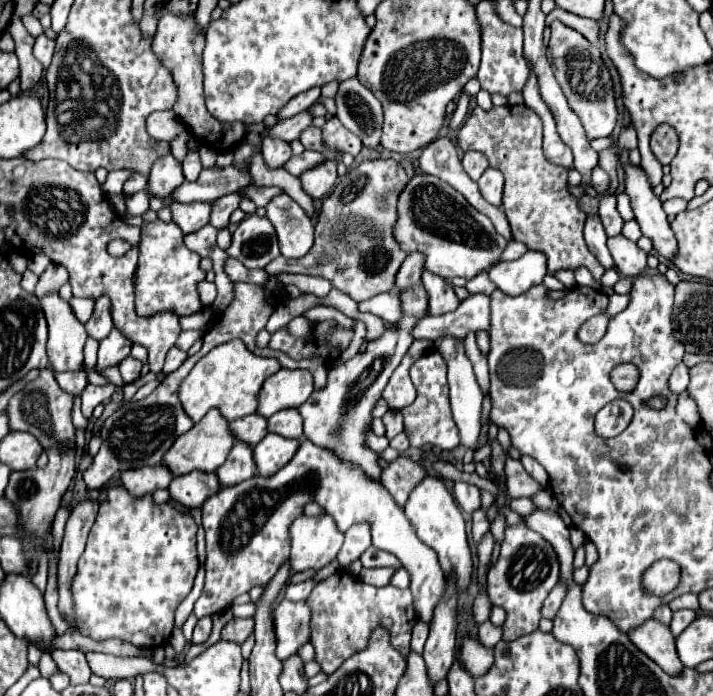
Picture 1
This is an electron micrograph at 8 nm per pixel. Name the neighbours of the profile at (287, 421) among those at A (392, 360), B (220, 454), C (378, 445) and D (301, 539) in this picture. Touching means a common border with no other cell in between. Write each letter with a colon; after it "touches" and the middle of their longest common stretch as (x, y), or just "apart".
A: touches (302, 422)
B: apart
C: apart
D: apart

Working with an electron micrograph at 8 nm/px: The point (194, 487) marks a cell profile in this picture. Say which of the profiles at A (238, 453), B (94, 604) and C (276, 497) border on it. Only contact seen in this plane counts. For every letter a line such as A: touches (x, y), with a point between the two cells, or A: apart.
A: touches (218, 479)
B: touches (179, 505)
C: touches (211, 496)

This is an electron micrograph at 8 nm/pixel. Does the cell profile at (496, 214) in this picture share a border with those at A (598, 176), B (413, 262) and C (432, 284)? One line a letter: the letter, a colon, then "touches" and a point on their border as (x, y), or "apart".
A: apart
B: apart
C: apart

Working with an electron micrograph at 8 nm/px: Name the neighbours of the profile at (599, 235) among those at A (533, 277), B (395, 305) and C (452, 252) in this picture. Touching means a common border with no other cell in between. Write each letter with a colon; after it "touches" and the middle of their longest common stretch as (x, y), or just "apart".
A: apart
B: apart
C: apart

